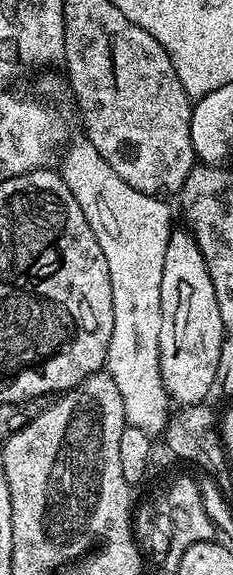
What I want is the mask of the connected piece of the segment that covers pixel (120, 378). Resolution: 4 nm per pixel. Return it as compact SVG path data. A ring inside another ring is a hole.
M71 143L65 149L66 161L60 167L60 175L68 190L72 190L72 198L80 202L80 210L84 210L84 218L88 218L88 226L92 226L96 242L100 242L100 250L104 250L104 258L108 262L108 278L112 282L114 329L104 370L112 378L120 394L127 425L151 434L162 434L165 433L172 411L172 401L160 374L159 348L162 321L160 282L164 274L164 250L168 250L168 238L172 231L170 208L166 205L169 203L128 186L128 182L124 182L124 178L120 178L120 174L116 174L116 170L112 170L112 166L104 162L104 158L100 158L100 154L90 143L81 143Z

